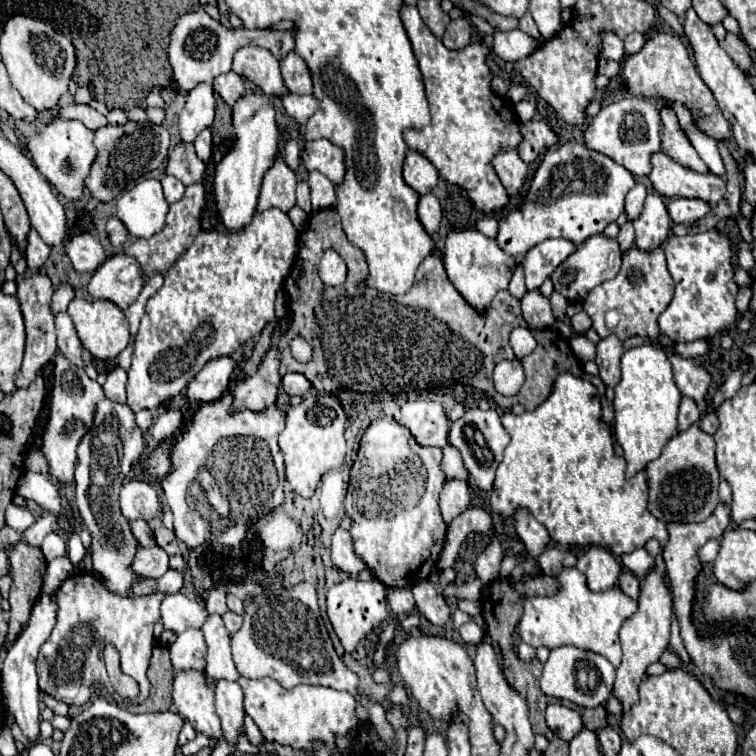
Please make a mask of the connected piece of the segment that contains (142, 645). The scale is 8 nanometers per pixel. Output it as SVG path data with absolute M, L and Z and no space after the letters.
M92 574L70 576L54 594L58 612L56 626L50 638L40 646L36 668L40 690L66 704L86 704L96 686L104 688L114 700L120 700L108 682L104 658L100 656L106 644L114 644L120 652L122 670L140 684L140 696L132 702L144 702L150 694L146 678L148 662L152 656L152 626L160 620L160 604L166 594L154 592L140 598L120 598L102 588Z

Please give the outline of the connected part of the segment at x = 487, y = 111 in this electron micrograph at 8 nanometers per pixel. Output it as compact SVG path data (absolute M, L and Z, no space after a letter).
M416 6L402 8L402 22L424 76L432 114L430 126L424 130L406 130L404 142L410 150L426 156L446 182L466 190L468 198L480 212L494 214L506 208L510 198L492 168L492 160L496 152L516 150L522 136L514 106L506 106L490 88L492 70L486 64L488 48L478 42L470 42L462 50L444 48L442 40L422 22Z

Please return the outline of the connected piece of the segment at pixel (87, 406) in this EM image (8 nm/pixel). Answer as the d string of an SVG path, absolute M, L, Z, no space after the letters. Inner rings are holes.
M58 354L54 360L54 386L50 394L50 414L48 424L42 434L40 452L48 460L50 474L58 480L58 488L66 490L74 486L74 468L76 468L76 448L84 434L92 430L92 420L96 412L96 404L104 400L102 386L88 378L88 374L82 368L76 368L74 364L68 364L68 360Z

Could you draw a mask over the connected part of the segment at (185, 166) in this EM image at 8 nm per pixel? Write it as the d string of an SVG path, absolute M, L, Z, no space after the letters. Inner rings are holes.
M178 142L176 148L172 150L172 156L168 156L164 174L172 174L186 186L190 186L204 180L204 168L206 168L204 162L194 152L194 144Z

